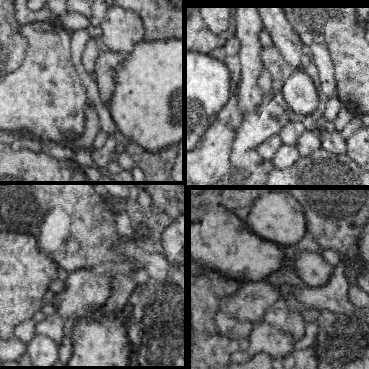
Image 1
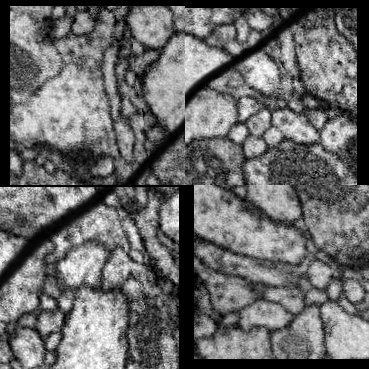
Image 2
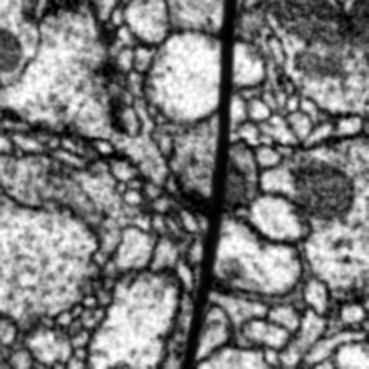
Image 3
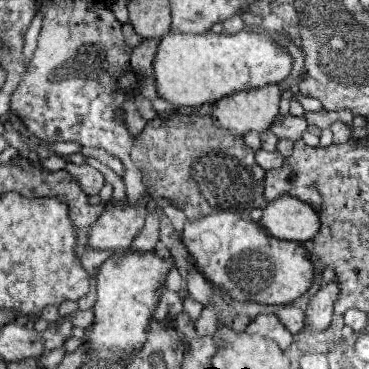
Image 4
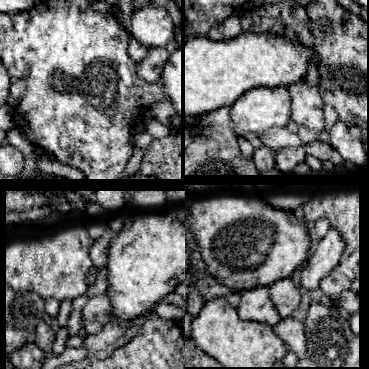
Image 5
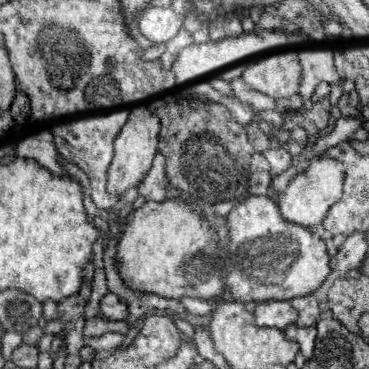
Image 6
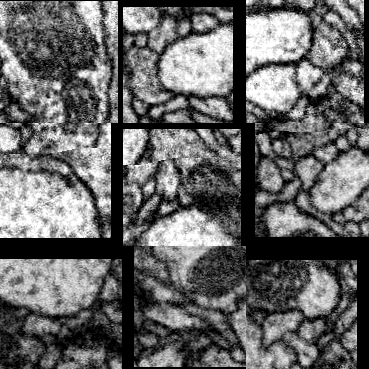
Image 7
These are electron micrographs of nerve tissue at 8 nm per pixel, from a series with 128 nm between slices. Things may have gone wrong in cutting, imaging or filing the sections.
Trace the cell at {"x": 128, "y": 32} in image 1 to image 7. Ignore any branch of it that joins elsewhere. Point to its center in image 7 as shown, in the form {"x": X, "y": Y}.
{"x": 135, "y": 15}

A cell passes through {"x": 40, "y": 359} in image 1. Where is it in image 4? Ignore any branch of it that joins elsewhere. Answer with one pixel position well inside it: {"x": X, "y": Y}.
{"x": 14, "y": 343}

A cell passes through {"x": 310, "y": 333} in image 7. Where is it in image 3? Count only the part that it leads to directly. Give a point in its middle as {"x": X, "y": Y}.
{"x": 285, "y": 315}

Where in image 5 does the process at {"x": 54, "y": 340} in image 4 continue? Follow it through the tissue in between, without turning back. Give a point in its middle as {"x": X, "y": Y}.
{"x": 45, "y": 337}

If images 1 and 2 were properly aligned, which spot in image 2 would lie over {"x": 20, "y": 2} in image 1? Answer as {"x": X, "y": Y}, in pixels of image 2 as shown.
{"x": 42, "y": 14}

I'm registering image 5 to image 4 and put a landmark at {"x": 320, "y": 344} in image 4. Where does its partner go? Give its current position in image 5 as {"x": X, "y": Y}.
{"x": 307, "y": 323}

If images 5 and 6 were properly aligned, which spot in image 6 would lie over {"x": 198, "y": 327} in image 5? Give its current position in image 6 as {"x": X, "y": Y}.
{"x": 209, "y": 337}

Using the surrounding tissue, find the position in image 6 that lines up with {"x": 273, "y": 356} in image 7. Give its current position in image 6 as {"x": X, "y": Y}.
{"x": 273, "y": 337}

